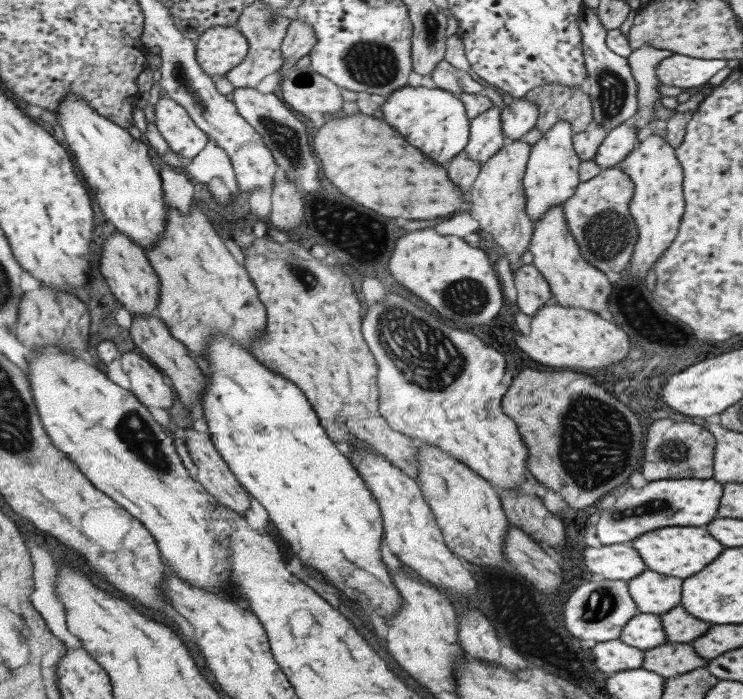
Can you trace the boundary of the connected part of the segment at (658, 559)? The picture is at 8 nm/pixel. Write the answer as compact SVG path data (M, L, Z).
M669 526L669 528L657 528L653 532L645 532L629 545L643 560L647 570L653 570L657 574L675 576L675 578L687 578L695 572L699 572L705 564L709 564L713 558L719 556L723 546L713 540L703 528L691 528L691 526Z

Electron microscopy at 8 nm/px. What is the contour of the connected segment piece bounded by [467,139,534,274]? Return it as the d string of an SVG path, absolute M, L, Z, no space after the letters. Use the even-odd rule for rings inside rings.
M521 139L506 140L499 151L480 164L467 196L467 212L477 220L478 228L491 234L498 248L501 246L511 274L515 273L517 267L521 267L520 257L528 250L534 227L525 215L525 195L521 186L529 151L529 143Z

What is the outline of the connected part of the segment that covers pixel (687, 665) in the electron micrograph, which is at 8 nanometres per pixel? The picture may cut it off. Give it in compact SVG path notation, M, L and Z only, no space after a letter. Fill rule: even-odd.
M667 642L657 648L644 651L641 668L657 672L659 676L671 678L675 674L683 674L693 668L699 668L701 664L705 666L707 662L705 660L701 662L701 658L695 656L695 652L689 644L677 644L671 648L671 642Z

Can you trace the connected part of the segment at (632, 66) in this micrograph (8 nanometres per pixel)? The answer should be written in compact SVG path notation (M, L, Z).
M649 44L639 46L627 56L627 65L635 83L637 83L637 111L629 123L635 127L637 134L649 125L653 118L654 102L661 96L656 92L655 87L659 85L659 80L655 76L655 67L663 58L671 56L670 50L659 50Z

